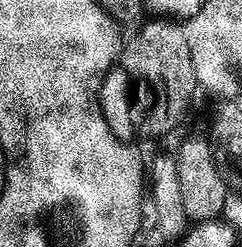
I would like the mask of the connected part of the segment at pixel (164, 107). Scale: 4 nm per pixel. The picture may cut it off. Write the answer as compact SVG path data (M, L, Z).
M164 18L168 20L152 20L149 24L141 23L136 33L132 37L123 41L119 67L131 77L133 81L148 84L148 88L152 91L152 105L148 108L148 117L146 115L142 120L142 128L149 132L152 136L164 136L171 128L176 128L180 124L180 119L188 112L188 107L192 104L192 95L198 92L196 75L194 74L194 58L190 54L190 42L186 38L186 34L181 25L176 25L172 18Z

